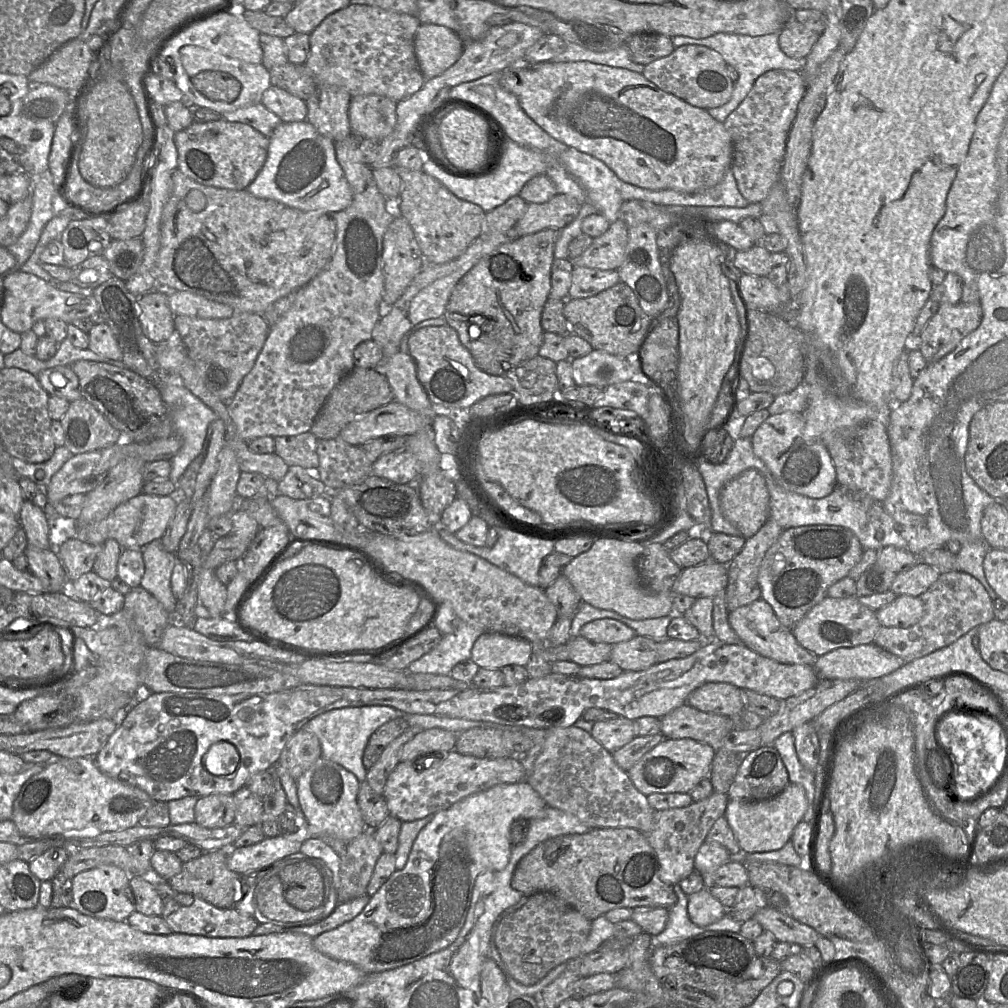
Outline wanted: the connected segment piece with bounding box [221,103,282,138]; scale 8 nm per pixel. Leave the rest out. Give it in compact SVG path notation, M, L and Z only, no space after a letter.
M261 103L221 114L229 122L245 123L259 131L265 137L270 137L274 129L282 123L281 119Z

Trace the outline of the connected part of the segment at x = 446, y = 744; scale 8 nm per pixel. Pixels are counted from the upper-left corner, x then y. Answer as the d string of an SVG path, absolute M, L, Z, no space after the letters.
M431 728L418 732L401 749L400 761L413 761L426 755L437 755L441 758L443 754L455 750L457 734L441 728Z

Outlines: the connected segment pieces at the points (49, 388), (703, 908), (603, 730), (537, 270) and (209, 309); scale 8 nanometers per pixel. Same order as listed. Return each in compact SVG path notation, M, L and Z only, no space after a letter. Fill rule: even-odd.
M70 366L47 368L36 377L49 396L64 398L69 403L82 399L79 379Z
M704 888L688 896L687 912L694 924L706 926L720 920L727 914L727 909Z
M623 717L595 722L591 735L610 753L623 747L637 736L633 721Z
M545 229L504 243L479 260L453 289L443 316L447 326L457 332L459 340L483 372L504 376L510 369L538 355L545 332L541 326L541 316L551 290L554 248L560 231ZM475 324L479 324L481 330L475 329Z
M185 291L170 294L169 306L174 316L187 315L197 318L222 319L230 318L236 313L230 305Z

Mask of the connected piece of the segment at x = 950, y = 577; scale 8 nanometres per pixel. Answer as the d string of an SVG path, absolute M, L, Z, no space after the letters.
M962 571L941 573L919 597L924 604L924 615L919 622L908 628L880 626L873 640L874 644L900 657L904 662L944 648L972 628L995 619L994 601L986 589L976 578Z

